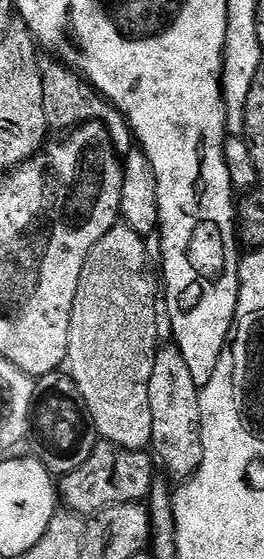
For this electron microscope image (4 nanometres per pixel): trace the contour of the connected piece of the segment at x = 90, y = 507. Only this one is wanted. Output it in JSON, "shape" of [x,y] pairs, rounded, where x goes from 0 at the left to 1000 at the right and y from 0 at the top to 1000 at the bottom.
{"shape":[[[360,792],[318,834],[288,834],[227,859],[227,894],[269,916],[314,927],[348,927],[420,902],[519,902],[549,896],[591,862],[591,830],[564,807],[485,805],[436,794]]]}

